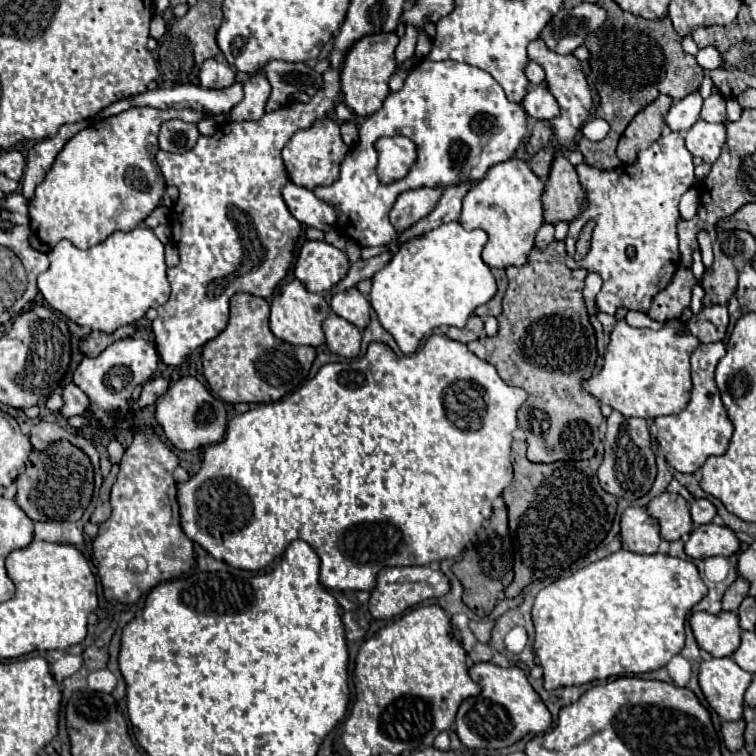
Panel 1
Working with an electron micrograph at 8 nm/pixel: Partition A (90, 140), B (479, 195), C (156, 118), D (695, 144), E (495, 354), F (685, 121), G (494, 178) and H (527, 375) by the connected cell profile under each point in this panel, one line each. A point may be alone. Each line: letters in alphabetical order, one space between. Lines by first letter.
A C
B G
D
E H
F

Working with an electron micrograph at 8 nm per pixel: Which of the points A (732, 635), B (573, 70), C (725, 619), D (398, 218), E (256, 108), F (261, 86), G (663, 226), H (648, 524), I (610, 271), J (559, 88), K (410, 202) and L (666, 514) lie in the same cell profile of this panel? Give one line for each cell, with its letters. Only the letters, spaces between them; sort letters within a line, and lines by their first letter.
A C
B J
D K
E F
G I
H
L

